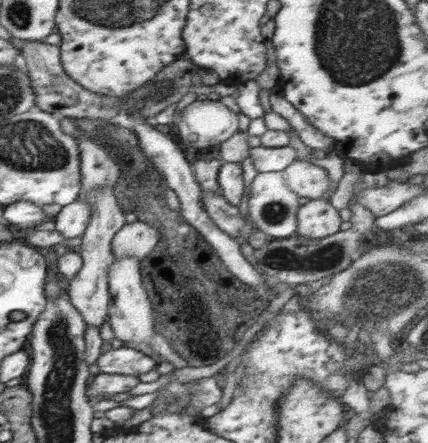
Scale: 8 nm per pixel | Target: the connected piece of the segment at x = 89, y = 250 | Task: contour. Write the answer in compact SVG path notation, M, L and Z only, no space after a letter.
M87 137L75 138L79 142L79 169L81 169L82 186L78 199L85 200L92 207L91 222L85 229L78 250L83 260L83 267L71 279L70 302L83 316L87 326L100 327L108 315L111 303L108 288L110 265L114 262L111 243L113 237L126 225L125 212L119 207L113 187L119 179L120 169L107 151Z

